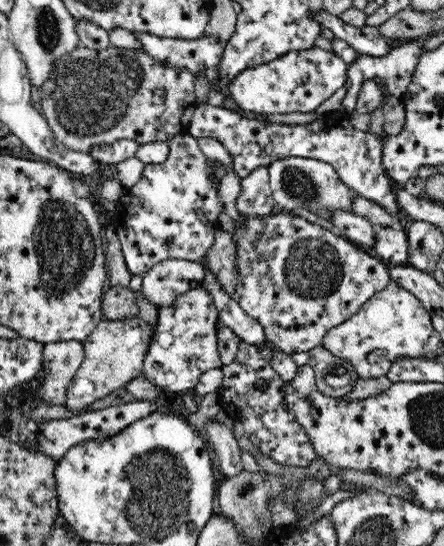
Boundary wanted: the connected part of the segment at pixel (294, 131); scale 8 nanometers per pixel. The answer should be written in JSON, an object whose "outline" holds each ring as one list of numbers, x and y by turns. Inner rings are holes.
{"outline":[[200,103,192,116,189,134,196,138,218,140,231,156,233,171,242,179,250,176,256,168,269,168,276,160,312,158,332,164,344,184,354,189,360,197,374,201,392,213,400,211,395,193,390,190,392,178,386,174,382,163,385,134,356,130,349,116,328,116,327,120,319,117,311,123,290,125,245,118,221,106]]}

